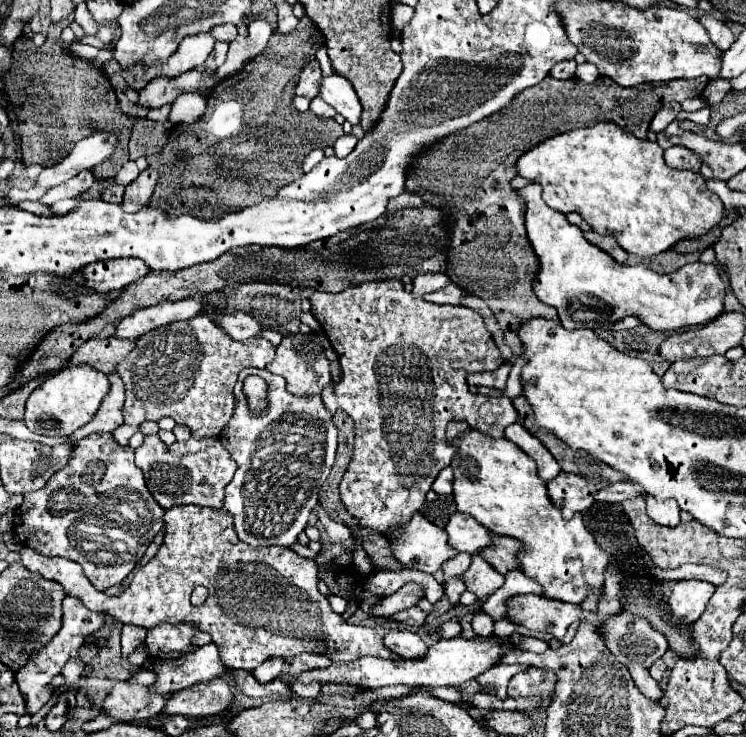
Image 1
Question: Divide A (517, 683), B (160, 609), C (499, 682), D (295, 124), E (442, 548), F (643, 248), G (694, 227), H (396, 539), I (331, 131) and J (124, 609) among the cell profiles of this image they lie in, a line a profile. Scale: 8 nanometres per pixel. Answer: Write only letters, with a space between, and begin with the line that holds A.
A
B J
C
D I
E H
F G

